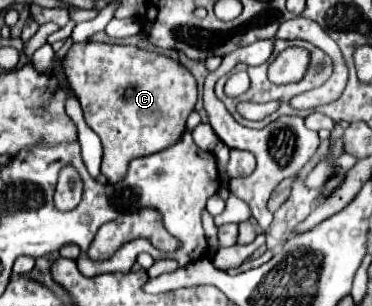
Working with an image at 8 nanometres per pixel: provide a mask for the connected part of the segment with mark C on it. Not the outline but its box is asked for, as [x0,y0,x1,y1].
[62,40,198,182]

